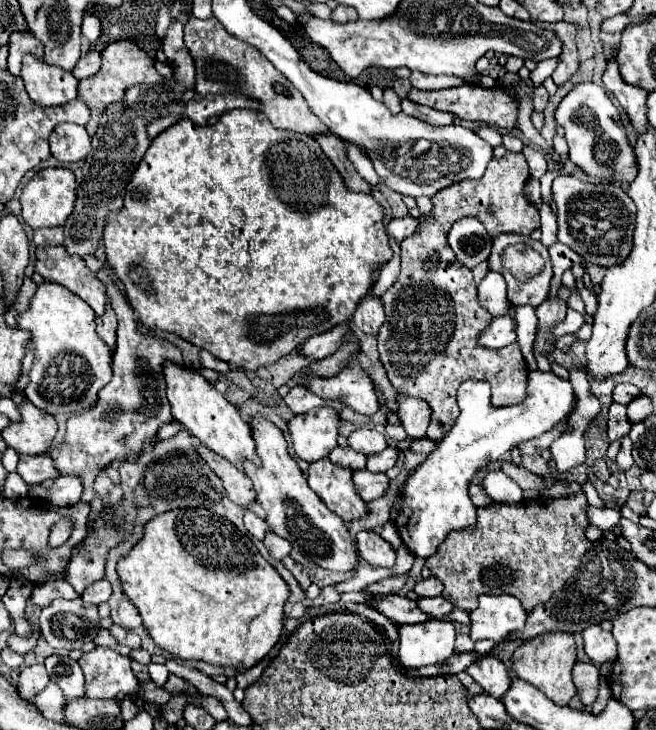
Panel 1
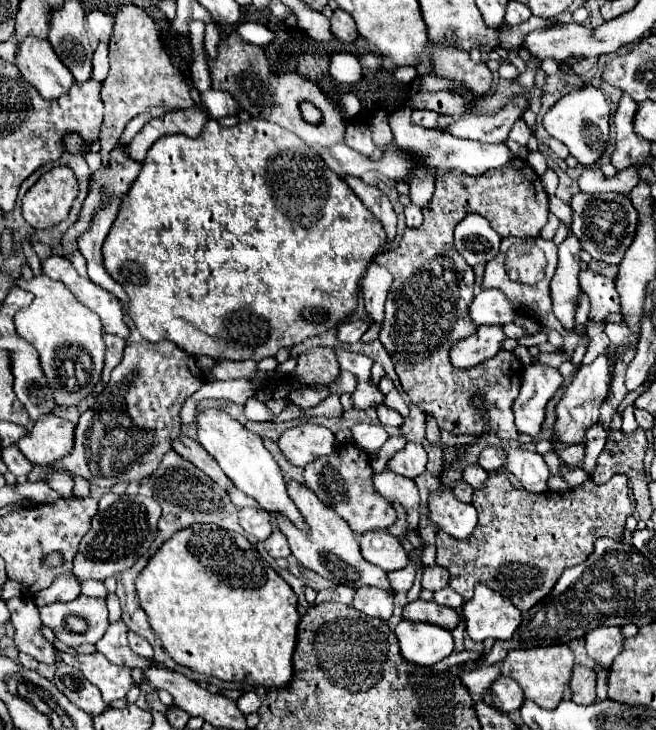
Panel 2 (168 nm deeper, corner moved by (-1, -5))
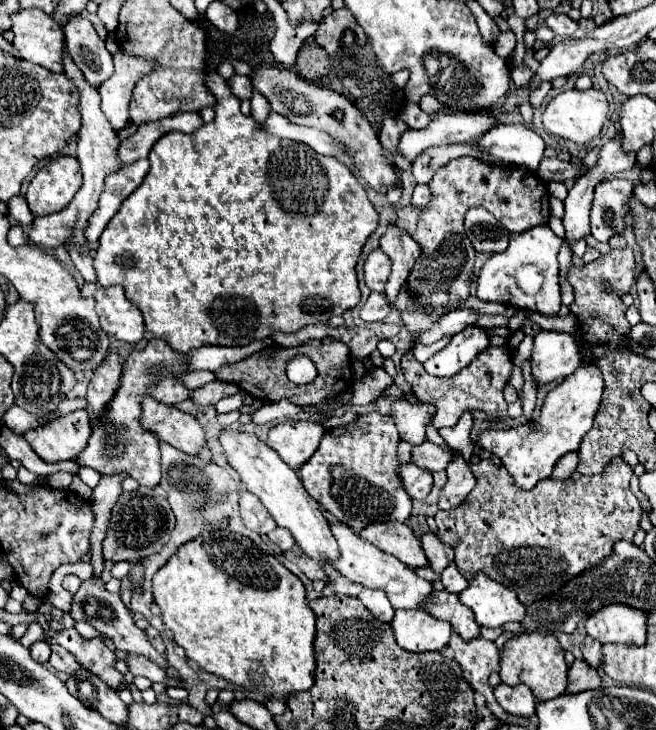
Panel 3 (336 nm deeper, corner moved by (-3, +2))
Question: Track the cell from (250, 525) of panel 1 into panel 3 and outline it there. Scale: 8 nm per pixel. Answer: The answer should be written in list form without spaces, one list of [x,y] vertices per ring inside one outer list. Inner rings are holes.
[[[241,492],[241,498],[239,498],[239,506],[241,506],[241,518],[243,518],[243,524],[257,532],[257,534],[269,534],[277,524],[275,520],[271,518],[271,514],[267,512],[267,508],[261,504],[261,500],[251,494],[251,492]]]

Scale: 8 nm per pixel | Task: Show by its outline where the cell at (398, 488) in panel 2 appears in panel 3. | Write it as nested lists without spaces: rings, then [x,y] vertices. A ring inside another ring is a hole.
[[[401,464],[399,476],[403,478],[403,486],[407,494],[415,500],[425,500],[433,488],[433,476],[415,464]]]

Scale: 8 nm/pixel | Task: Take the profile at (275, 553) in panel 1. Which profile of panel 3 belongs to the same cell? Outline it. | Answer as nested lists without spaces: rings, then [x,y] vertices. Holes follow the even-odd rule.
[[[275,528],[275,530],[273,530],[273,532],[269,532],[267,536],[269,536],[269,540],[271,540],[273,544],[277,544],[283,552],[287,552],[287,550],[295,544],[293,536],[291,536],[285,528]]]

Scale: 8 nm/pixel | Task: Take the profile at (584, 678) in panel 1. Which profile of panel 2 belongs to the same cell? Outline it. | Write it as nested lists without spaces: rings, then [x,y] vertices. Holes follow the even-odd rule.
[[[583,665],[573,667],[573,679],[571,679],[571,693],[573,701],[579,705],[591,705],[597,699],[595,693],[597,675],[593,669],[587,669]]]

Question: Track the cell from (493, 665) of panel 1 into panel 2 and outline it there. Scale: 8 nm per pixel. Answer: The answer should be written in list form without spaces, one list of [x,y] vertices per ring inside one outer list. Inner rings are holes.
[[[499,675],[499,677],[495,679],[495,683],[491,683],[489,691],[491,691],[491,701],[493,701],[493,705],[495,705],[497,709],[505,711],[505,713],[517,711],[517,709],[521,707],[523,699],[525,699],[521,687],[519,687],[511,677],[503,677],[503,675]]]

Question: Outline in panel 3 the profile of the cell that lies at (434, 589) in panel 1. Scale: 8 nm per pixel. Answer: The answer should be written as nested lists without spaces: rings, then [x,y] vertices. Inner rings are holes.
[[[427,532],[421,536],[421,544],[423,550],[429,558],[429,568],[435,572],[443,572],[449,562],[453,562],[453,548],[443,544],[441,540],[437,540],[437,536],[433,532]]]

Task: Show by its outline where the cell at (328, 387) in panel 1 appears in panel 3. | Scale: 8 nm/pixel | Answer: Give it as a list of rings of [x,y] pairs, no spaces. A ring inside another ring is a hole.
[[[397,398],[391,406],[391,416],[395,420],[395,426],[399,430],[401,440],[417,446],[427,440],[427,424],[433,422],[433,414],[437,412],[435,404],[429,402],[417,402],[411,404],[405,398]]]

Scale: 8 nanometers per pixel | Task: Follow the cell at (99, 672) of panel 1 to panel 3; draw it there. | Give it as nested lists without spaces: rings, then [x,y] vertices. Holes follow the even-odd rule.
[[[65,628],[65,630],[43,630],[45,632],[45,642],[49,644],[59,644],[67,648],[89,672],[99,676],[109,688],[117,688],[123,682],[123,674],[115,670],[115,654],[113,650],[101,640],[85,640],[75,628]]]

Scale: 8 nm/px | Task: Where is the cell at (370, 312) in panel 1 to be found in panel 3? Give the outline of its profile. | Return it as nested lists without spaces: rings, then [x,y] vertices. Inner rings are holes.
[[[375,248],[367,256],[363,270],[365,270],[365,284],[369,286],[369,290],[385,292],[385,282],[391,272],[391,262],[389,262],[389,256],[381,248]]]

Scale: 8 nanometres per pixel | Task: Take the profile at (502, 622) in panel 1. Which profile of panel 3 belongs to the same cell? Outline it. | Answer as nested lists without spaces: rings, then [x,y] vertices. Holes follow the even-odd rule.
[[[481,572],[469,580],[469,586],[459,594],[459,600],[469,606],[475,612],[475,620],[487,628],[521,622],[525,616],[525,606],[517,600],[517,594]]]

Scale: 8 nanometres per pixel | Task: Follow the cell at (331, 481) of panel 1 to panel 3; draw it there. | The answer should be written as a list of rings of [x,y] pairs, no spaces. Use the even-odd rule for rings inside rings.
[[[369,412],[357,416],[351,424],[327,430],[309,462],[299,470],[305,490],[339,522],[361,532],[375,522],[407,522],[411,516],[411,498],[405,492],[397,468],[397,428],[389,414]]]

